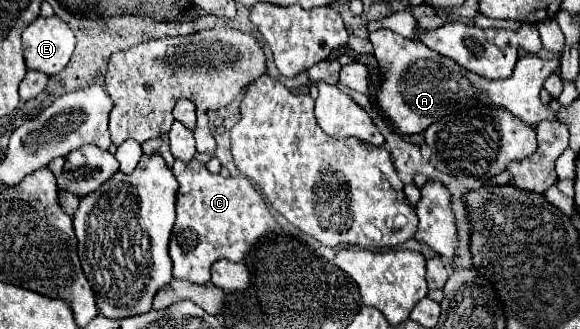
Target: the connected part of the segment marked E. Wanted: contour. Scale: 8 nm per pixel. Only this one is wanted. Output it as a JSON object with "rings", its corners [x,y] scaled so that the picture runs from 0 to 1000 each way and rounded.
{"rings":[[[67,52],[40,94],[40,179],[47,210],[78,228],[105,222],[129,149],[129,106],[105,58]]]}

